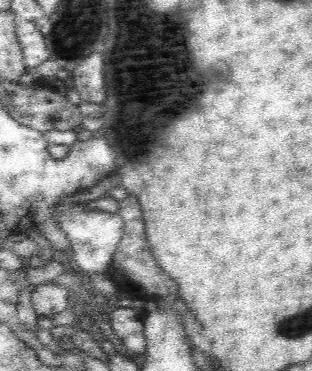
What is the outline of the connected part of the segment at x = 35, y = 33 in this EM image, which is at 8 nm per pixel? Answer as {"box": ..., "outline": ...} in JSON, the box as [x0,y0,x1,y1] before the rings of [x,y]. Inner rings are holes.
{"box":[16,22,49,74],"outline":[[[17,22],[16,37],[23,49],[25,63],[32,74],[34,68],[49,59],[44,36],[34,22]]]}

